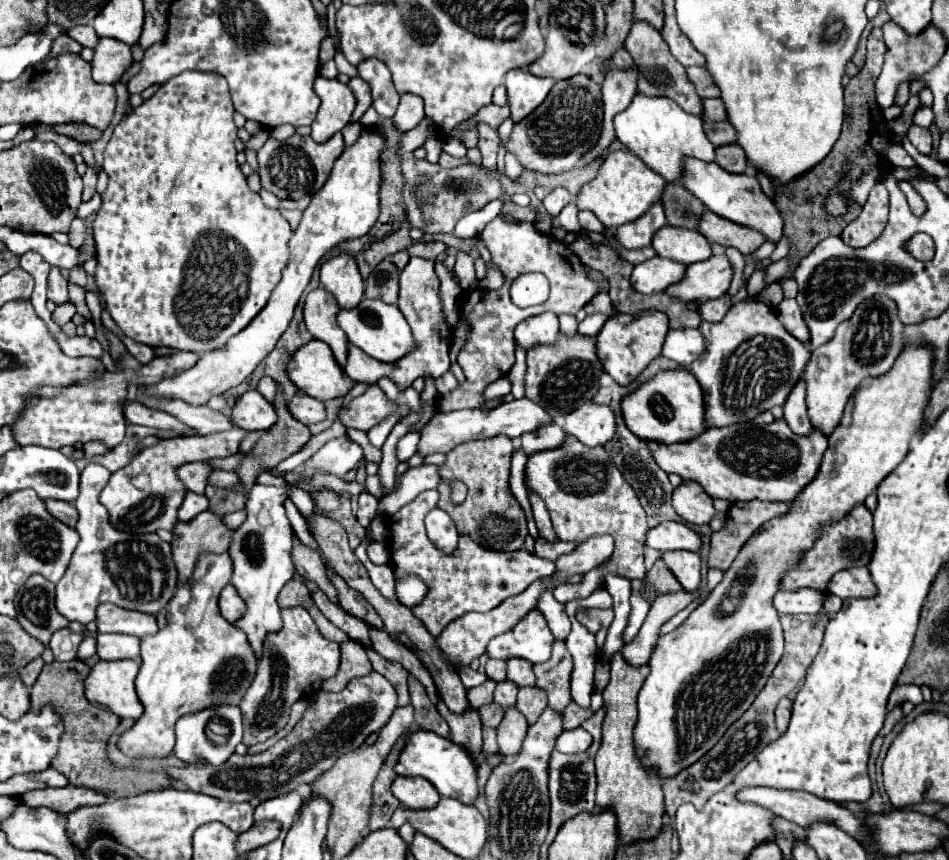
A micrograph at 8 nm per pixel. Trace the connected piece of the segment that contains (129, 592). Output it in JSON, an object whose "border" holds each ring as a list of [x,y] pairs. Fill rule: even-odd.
{"border":[[[89,464],[81,472],[81,494],[75,500],[79,510],[77,532],[81,536],[67,572],[55,586],[55,606],[61,616],[77,622],[93,622],[95,608],[101,602],[111,600],[113,604],[137,610],[145,614],[159,614],[167,608],[177,590],[177,568],[171,556],[171,544],[163,542],[157,534],[129,534],[121,532],[109,522],[107,508],[99,504],[99,492],[107,484],[109,470],[99,464]],[[111,564],[111,576],[109,576]]]}

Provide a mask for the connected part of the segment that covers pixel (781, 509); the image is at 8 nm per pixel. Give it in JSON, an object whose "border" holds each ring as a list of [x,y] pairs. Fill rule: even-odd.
{"border":[[[749,500],[749,502],[733,502],[727,510],[725,526],[711,534],[711,552],[709,552],[709,568],[719,568],[721,572],[727,572],[731,562],[737,558],[739,550],[745,546],[745,542],[769,520],[787,514],[789,504],[787,502],[763,502],[763,500]]]}

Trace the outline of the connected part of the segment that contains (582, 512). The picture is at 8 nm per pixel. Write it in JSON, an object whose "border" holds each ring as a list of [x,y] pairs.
{"border":[[[571,438],[563,450],[533,454],[527,460],[525,484],[547,504],[553,528],[561,540],[581,544],[593,534],[611,534],[615,538],[615,552],[605,562],[605,566],[597,566],[595,570],[587,572],[579,586],[557,586],[553,590],[559,602],[567,604],[577,598],[587,598],[595,590],[597,582],[607,574],[625,576],[629,580],[645,578],[647,570],[643,564],[643,548],[645,534],[649,530],[647,516],[643,506],[639,506],[639,498],[635,498],[635,490],[623,482],[619,470],[615,470],[603,446],[587,448]]]}

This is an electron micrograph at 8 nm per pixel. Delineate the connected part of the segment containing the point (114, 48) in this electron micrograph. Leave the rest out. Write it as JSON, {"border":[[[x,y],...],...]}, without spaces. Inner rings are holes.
{"border":[[[99,38],[91,60],[93,80],[101,84],[117,84],[123,72],[131,66],[131,48],[115,38]]]}

